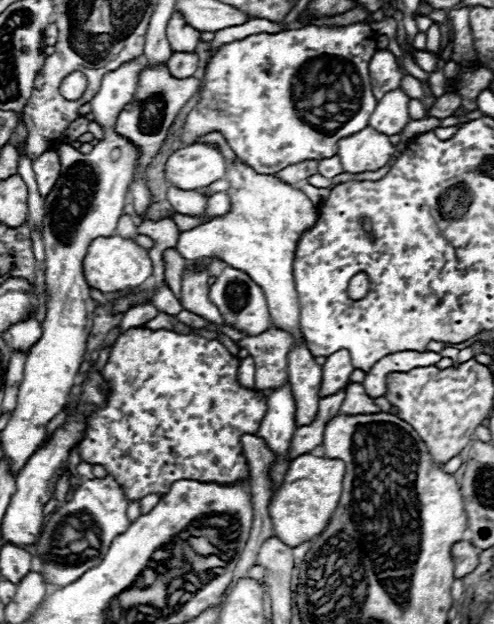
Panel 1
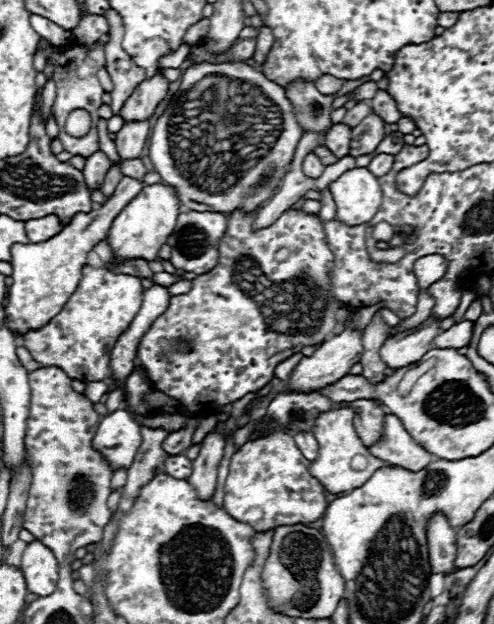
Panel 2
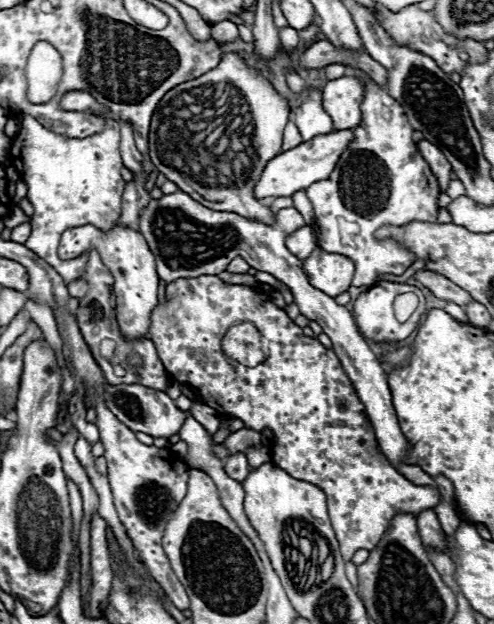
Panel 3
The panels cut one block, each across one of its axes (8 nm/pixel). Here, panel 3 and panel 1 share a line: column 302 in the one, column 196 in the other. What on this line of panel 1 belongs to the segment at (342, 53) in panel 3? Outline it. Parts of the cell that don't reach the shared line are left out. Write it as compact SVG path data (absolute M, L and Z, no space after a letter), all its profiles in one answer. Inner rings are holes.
M174 52L168 58L168 70L176 78L194 76L196 68L198 68L198 56L196 56L196 52Z

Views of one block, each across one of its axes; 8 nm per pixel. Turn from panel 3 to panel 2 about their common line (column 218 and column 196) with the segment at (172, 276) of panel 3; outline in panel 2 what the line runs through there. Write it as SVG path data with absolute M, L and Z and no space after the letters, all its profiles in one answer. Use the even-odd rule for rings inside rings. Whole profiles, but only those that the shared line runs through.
M196 210L180 212L176 228L166 240L166 244L172 248L170 262L174 264L174 268L196 274L212 270L218 262L218 244L226 232L226 226L228 226L228 216L220 212L196 212Z

